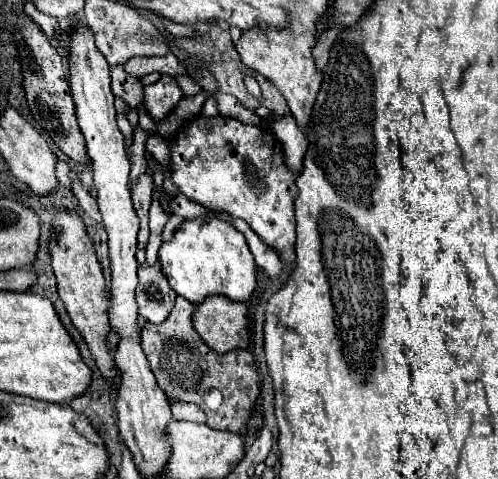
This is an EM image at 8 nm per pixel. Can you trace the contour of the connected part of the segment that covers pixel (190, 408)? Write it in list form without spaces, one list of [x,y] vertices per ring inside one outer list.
[[[175,403],[171,405],[171,415],[175,421],[193,421],[193,423],[205,423],[205,413],[201,407],[193,403]]]

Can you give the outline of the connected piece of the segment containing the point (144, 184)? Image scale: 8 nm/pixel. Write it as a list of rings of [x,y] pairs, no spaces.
[[[141,175],[137,185],[133,187],[133,207],[135,207],[135,213],[137,217],[141,219],[139,223],[139,247],[145,249],[147,241],[149,241],[149,207],[151,207],[151,193],[153,193],[153,179],[149,175]]]

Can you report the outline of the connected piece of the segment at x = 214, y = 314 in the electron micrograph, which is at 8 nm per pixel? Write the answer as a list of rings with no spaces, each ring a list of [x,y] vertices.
[[[221,295],[207,297],[205,303],[197,305],[193,315],[195,331],[213,351],[219,353],[229,349],[245,349],[249,345],[247,325],[247,305]]]

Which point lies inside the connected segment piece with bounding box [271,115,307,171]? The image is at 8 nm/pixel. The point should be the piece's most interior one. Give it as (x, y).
(294, 143)

